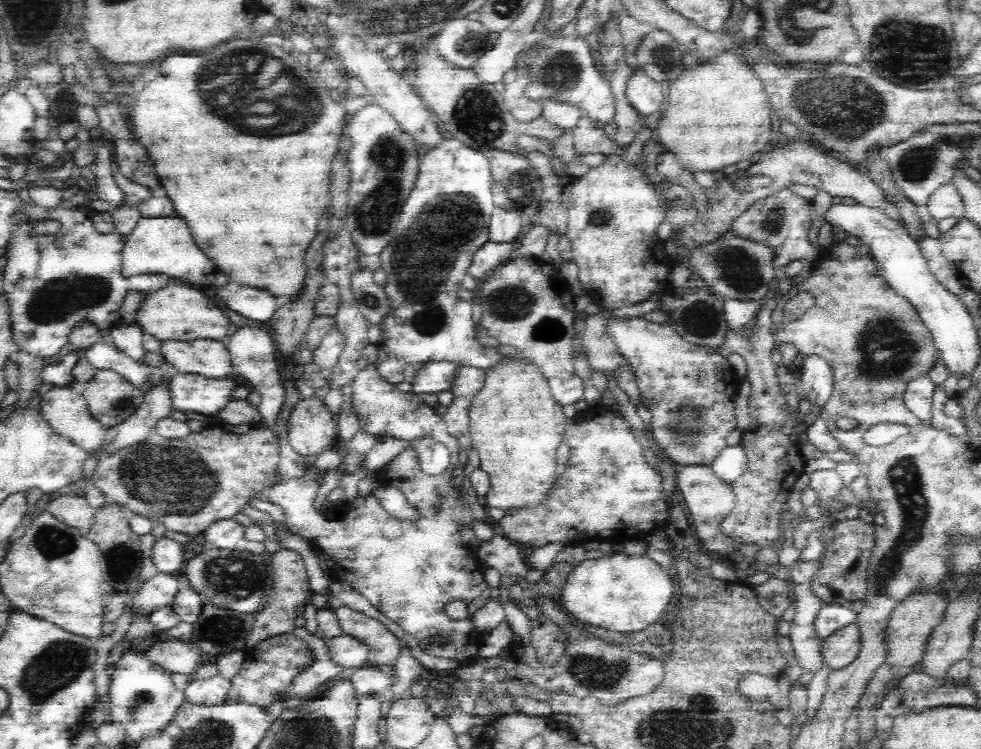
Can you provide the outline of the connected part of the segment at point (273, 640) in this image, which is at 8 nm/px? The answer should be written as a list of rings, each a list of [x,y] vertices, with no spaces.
[[[293,633],[276,635],[260,641],[251,649],[244,650],[245,659],[238,674],[231,680],[229,702],[244,702],[268,709],[274,702],[280,702],[282,694],[293,682],[293,678],[300,674],[312,662],[313,652],[306,641],[296,638]]]

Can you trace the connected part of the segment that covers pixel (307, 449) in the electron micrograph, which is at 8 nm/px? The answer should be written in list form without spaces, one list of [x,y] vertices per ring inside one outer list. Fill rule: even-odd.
[[[302,396],[287,419],[288,442],[294,452],[308,461],[338,440],[337,416],[324,401],[316,396]]]

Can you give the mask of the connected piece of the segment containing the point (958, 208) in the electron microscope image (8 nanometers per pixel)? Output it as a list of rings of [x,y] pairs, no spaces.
[[[954,183],[944,184],[928,198],[928,212],[932,220],[946,217],[964,217],[964,201]]]

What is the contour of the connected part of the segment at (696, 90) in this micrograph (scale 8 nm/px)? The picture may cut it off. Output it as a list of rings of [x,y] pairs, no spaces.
[[[722,52],[720,56],[708,63],[690,65],[682,72],[679,79],[672,80],[665,89],[666,102],[656,130],[658,142],[666,152],[672,153],[688,172],[721,174],[726,166],[746,160],[755,152],[765,152],[770,148],[772,112],[770,112],[768,98],[764,94],[764,86],[751,70],[747,62],[737,54]]]

